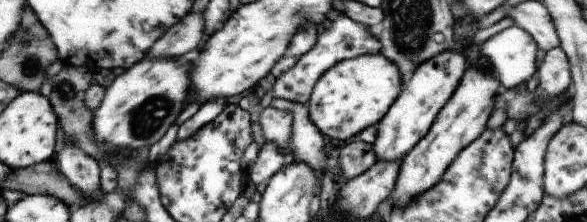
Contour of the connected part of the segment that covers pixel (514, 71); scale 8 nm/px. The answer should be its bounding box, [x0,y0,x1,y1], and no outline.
[480,25,537,88]

